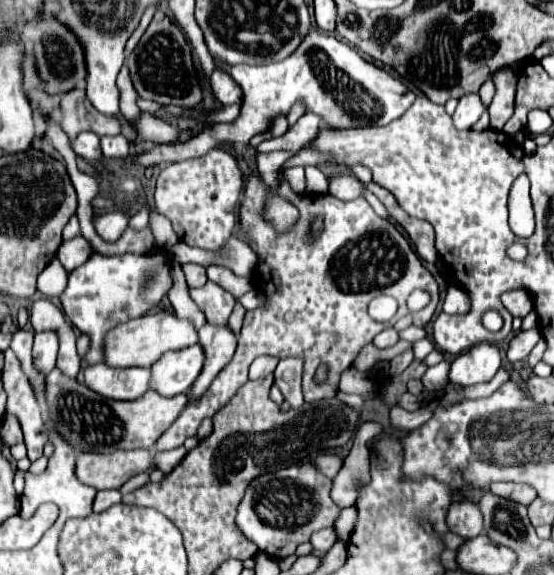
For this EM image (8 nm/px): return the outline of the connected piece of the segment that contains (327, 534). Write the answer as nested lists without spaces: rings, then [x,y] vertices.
[[[327,527],[327,529],[321,529],[317,533],[313,533],[311,537],[311,545],[313,545],[313,551],[319,553],[319,555],[325,555],[331,545],[337,541],[337,533],[335,533],[335,527]]]

